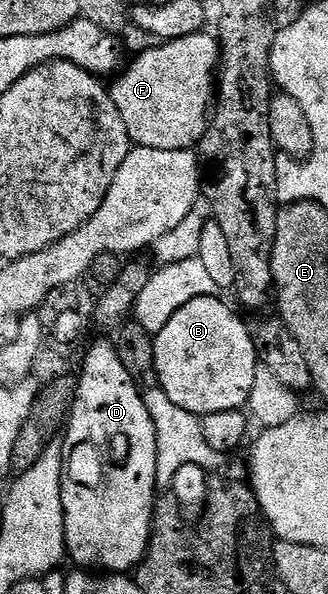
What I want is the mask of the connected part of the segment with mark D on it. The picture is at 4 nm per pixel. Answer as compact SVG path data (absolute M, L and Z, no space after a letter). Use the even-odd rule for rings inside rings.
M111 342L96 343L87 348L88 356L84 359L84 368L76 379L76 400L68 412L66 430L62 435L62 474L60 476L60 496L64 510L64 545L69 560L76 562L80 569L95 569L100 573L128 573L140 566L144 555L148 552L148 543L151 541L154 528L152 528L152 506L156 503L158 488L156 485L156 458L158 445L156 444L156 426L144 404L142 391L136 386L134 380L118 359L118 353Z

